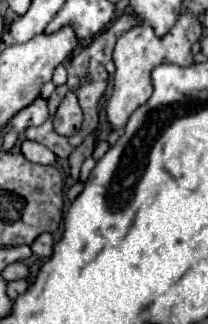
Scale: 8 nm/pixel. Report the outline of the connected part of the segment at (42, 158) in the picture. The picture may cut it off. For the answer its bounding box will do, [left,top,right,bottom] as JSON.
[21,140,55,164]

